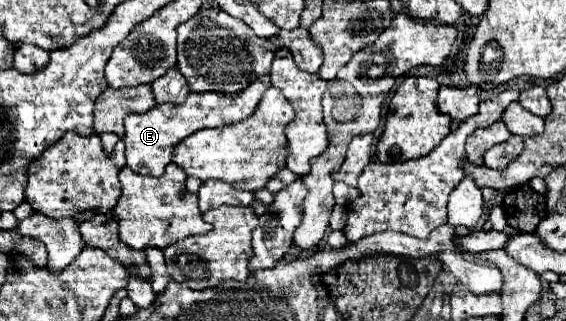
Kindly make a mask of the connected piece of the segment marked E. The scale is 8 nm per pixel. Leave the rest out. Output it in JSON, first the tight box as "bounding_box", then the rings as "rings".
{"bounding_box":[124,77,270,177],"rings":[[[260,77],[250,87],[246,87],[240,95],[234,95],[234,97],[224,97],[220,93],[190,93],[182,105],[162,103],[162,105],[154,105],[146,113],[128,115],[126,117],[126,137],[124,137],[128,167],[140,175],[160,177],[172,159],[172,151],[176,143],[180,143],[182,139],[186,139],[188,135],[200,129],[222,127],[222,125],[238,123],[250,117],[256,111],[268,87],[270,87],[270,77]]]}

